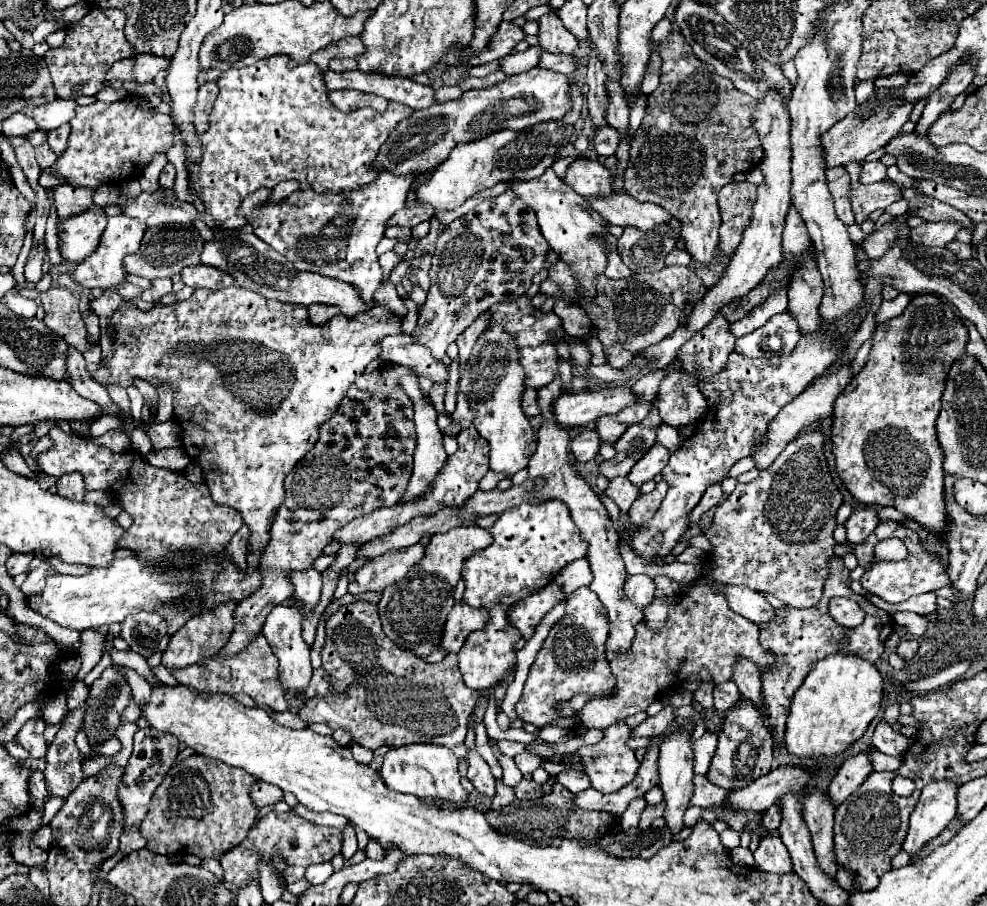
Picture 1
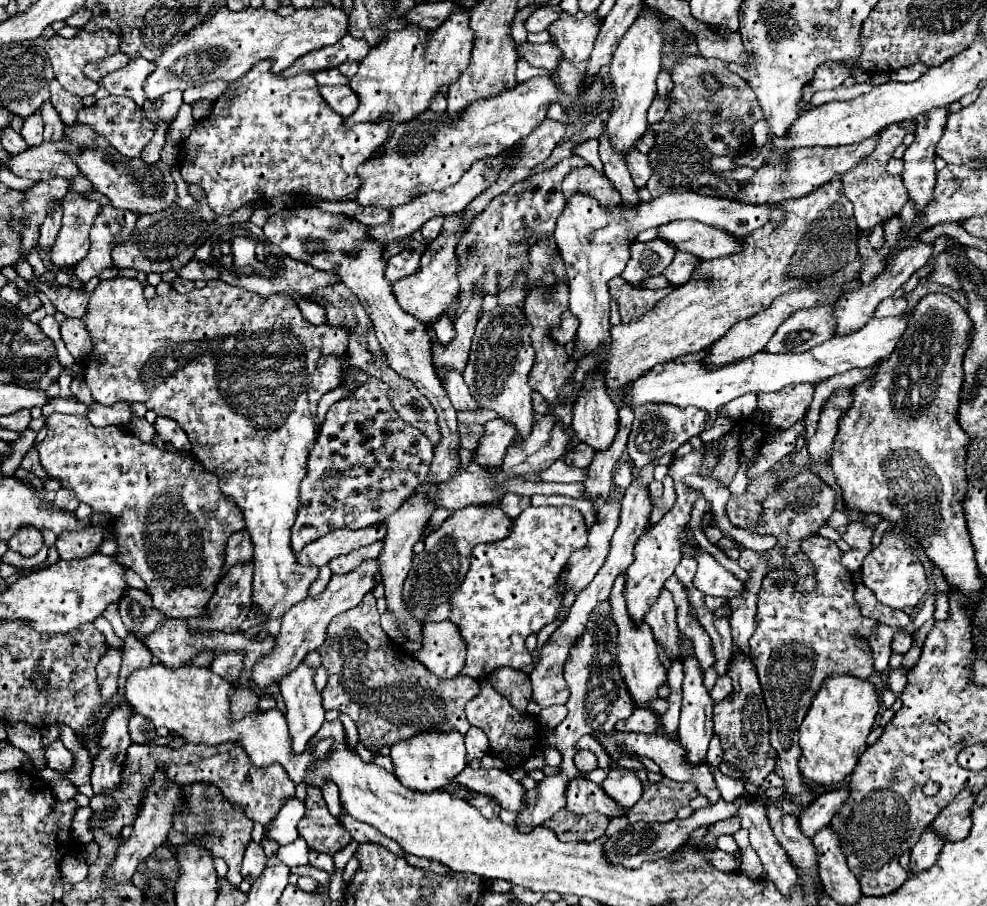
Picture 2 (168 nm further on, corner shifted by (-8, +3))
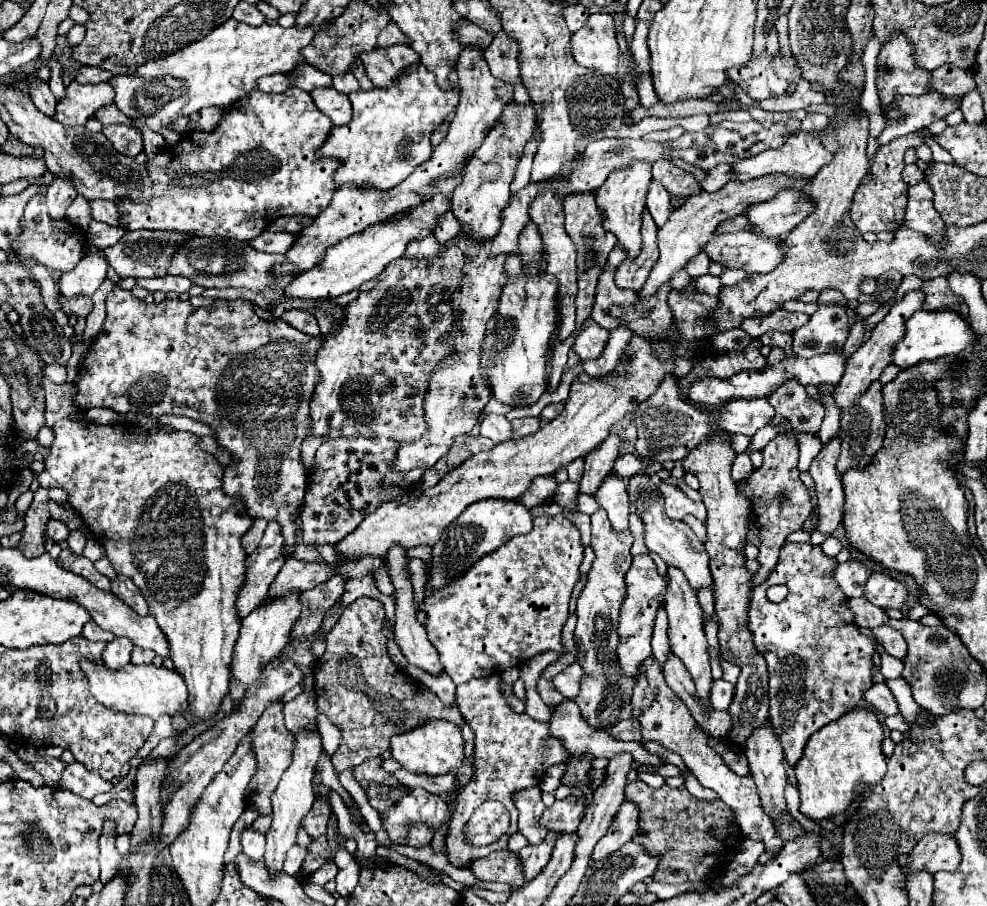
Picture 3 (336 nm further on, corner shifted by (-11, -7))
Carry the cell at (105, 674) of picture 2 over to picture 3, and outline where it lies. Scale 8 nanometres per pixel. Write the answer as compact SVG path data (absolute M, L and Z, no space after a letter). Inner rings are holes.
M115 637L111 643L107 643L107 647L103 651L103 661L107 663L107 667L119 669L131 661L131 651L133 651L131 639Z

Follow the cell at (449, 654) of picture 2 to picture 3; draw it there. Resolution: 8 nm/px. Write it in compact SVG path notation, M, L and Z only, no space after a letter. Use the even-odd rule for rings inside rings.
M411 665L407 667L407 673L415 681L427 685L445 703L445 707L451 707L455 703L455 683L451 681L451 677L447 673L441 673L441 675L435 677L435 675L427 675L425 671L421 671L417 667L411 667Z

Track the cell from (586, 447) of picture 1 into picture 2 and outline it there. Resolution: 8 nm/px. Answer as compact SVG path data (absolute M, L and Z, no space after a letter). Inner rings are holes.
M580 443L574 451L570 451L568 453L568 457L564 457L564 461L568 463L568 465L574 465L574 467L588 467L590 463L592 463L592 457L594 457L594 449L590 447L590 445L584 445L584 443Z

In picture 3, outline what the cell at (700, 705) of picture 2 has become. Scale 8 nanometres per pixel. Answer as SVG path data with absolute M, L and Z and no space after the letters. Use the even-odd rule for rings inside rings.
M667 567L667 595L665 595L665 609L667 609L667 617L669 617L669 645L673 655L677 655L683 665L687 667L687 671L691 673L695 685L697 685L697 695L703 703L703 707L711 707L709 705L709 689L711 689L711 665L709 665L709 651L707 651L707 637L703 635L703 609L699 605L697 599L697 591L689 587L687 577L677 569L677 567Z

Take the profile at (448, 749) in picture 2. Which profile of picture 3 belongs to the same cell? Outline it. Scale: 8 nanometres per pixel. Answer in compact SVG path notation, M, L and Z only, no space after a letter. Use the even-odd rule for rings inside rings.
M433 719L425 721L423 727L415 727L415 731L407 731L403 735L391 737L391 753L393 759L403 765L403 769L413 773L425 773L425 775L443 775L451 769L459 769L463 763L463 735L461 729L445 719Z

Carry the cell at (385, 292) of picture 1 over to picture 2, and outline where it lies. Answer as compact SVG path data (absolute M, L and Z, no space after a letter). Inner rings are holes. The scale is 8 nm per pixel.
M412 241L404 251L400 251L398 255L388 259L388 267L386 267L386 281L394 283L400 277L408 277L418 269L420 257L424 253L426 245L420 241Z

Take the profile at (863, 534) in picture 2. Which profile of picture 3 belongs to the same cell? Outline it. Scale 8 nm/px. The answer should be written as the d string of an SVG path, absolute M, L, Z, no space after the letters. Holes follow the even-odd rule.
M855 559L845 561L843 565L839 565L839 567L833 571L835 581L839 583L839 587L843 589L843 593L845 593L847 597L861 597L869 575L871 575L869 569L867 569L863 563L855 561Z

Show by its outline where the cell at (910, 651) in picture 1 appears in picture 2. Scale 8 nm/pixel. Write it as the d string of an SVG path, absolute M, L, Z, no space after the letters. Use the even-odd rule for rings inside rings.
M896 633L894 635L894 641L892 641L892 651L896 651L896 653L908 653L910 651L910 647L914 645L914 639L912 639L912 635L906 635L906 633Z

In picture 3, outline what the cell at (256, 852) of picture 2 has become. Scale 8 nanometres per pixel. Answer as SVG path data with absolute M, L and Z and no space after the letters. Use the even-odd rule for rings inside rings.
M253 825L245 827L241 833L241 845L243 845L243 853L251 859L261 859L263 851L265 851L265 835L257 829L253 829Z

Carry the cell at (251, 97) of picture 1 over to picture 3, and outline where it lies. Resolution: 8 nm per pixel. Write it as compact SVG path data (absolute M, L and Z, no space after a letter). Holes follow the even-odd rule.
M291 87L279 95L253 89L245 99L237 101L227 111L213 131L191 131L175 147L163 149L145 163L145 169L153 181L151 203L137 205L129 199L121 199L117 207L119 219L123 219L123 229L161 229L193 237L225 237L247 241L261 235L265 231L261 225L267 225L277 217L315 217L335 195L333 173L337 171L339 163L337 159L317 157L317 149L325 143L331 127L331 119L315 107L311 95L303 89Z

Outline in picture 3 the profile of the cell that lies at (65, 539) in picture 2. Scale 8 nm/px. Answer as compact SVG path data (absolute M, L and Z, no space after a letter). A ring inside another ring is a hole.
M83 529L71 531L71 533L69 533L69 539L67 539L69 549L71 549L73 553L77 553L77 555L81 555L81 551L83 551L83 547L85 547L85 541L87 541L87 535L85 535Z

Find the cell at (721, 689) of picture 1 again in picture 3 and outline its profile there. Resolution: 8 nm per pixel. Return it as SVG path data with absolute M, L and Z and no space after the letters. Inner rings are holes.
M717 679L713 681L713 687L711 687L711 705L715 709L727 709L731 699L733 699L733 693L735 693L735 687L723 679Z

